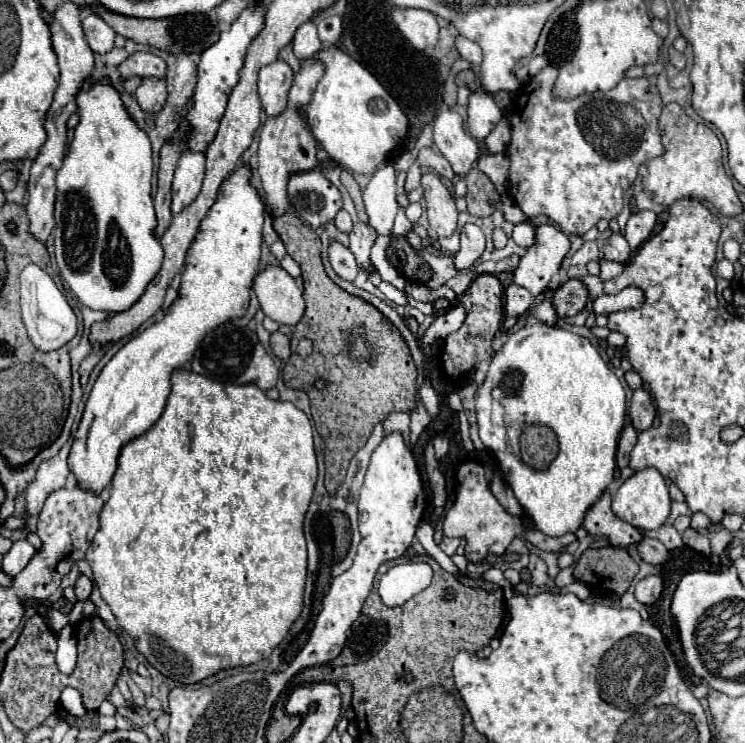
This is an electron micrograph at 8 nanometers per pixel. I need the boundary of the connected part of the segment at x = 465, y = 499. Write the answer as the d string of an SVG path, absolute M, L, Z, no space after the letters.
M468 461L462 465L462 473L464 479L458 485L458 493L456 493L456 501L454 505L448 509L446 517L444 517L444 535L446 537L464 537L466 539L466 547L464 547L464 557L468 563L476 563L480 559L484 559L486 555L504 555L508 545L518 537L524 539L528 543L532 543L534 547L548 551L548 553L560 553L564 547L568 547L572 541L576 541L574 533L562 535L562 537L548 537L548 547L546 547L546 535L540 533L538 529L528 529L522 521L522 517L514 517L510 515L498 501L496 497L492 497L492 493L488 491L488 481L484 477L484 469L480 463Z

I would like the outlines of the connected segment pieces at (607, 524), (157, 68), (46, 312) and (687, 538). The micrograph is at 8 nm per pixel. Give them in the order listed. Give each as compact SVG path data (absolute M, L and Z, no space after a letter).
M604 491L602 497L588 509L584 517L584 529L592 535L606 535L614 547L628 547L638 545L642 541L642 533L628 525L626 521L620 521L610 511L610 493Z
M134 53L128 57L128 61L124 61L124 65L120 65L120 73L122 77L164 77L166 73L166 65L164 59L152 55L152 53Z
M28 265L20 273L20 305L22 305L22 319L28 329L28 337L40 351L60 349L76 335L78 319L72 307L68 305L64 293L56 287L52 277L46 271L42 271L38 265Z
M691 527L684 532L682 540L685 546L694 549L694 551L700 551L707 556L711 553L709 539Z

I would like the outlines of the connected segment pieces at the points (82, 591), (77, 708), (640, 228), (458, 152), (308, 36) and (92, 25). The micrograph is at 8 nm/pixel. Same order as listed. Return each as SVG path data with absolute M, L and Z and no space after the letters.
M78 575L78 579L76 579L76 585L74 585L74 591L76 591L76 597L80 599L80 601L84 601L84 599L88 599L88 595L90 595L90 591L92 591L92 581L86 577L86 575Z
M66 687L66 689L62 691L60 701L62 701L62 707L64 707L70 715L74 715L74 717L84 717L84 715L86 715L86 709L84 709L84 705L82 705L82 695L80 695L76 689Z
M638 211L628 219L626 229L624 229L624 237L626 237L632 251L636 251L650 237L654 225L656 225L654 211Z
M450 109L440 111L434 121L434 143L458 177L466 177L480 157L478 145L466 133L462 117Z
M306 21L302 23L296 33L294 33L294 39L292 39L292 49L294 49L294 55L298 59L306 59L306 57L312 57L314 53L318 53L322 47L322 41L318 39L318 33L316 33L316 25L312 21Z
M96 13L86 15L82 19L82 29L84 29L86 41L94 53L108 53L114 49L116 33L110 25L106 25L106 21L100 15L96 15Z

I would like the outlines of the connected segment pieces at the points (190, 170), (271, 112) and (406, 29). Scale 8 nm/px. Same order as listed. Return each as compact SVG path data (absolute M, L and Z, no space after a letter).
M182 153L172 181L172 215L178 215L198 197L204 181L204 161L202 153Z
M280 59L260 69L258 93L268 117L278 117L280 113L286 111L288 91L292 87L292 81L294 81L292 69Z
M392 7L392 19L400 33L416 47L434 47L438 41L438 23L434 13L426 9L400 9Z

